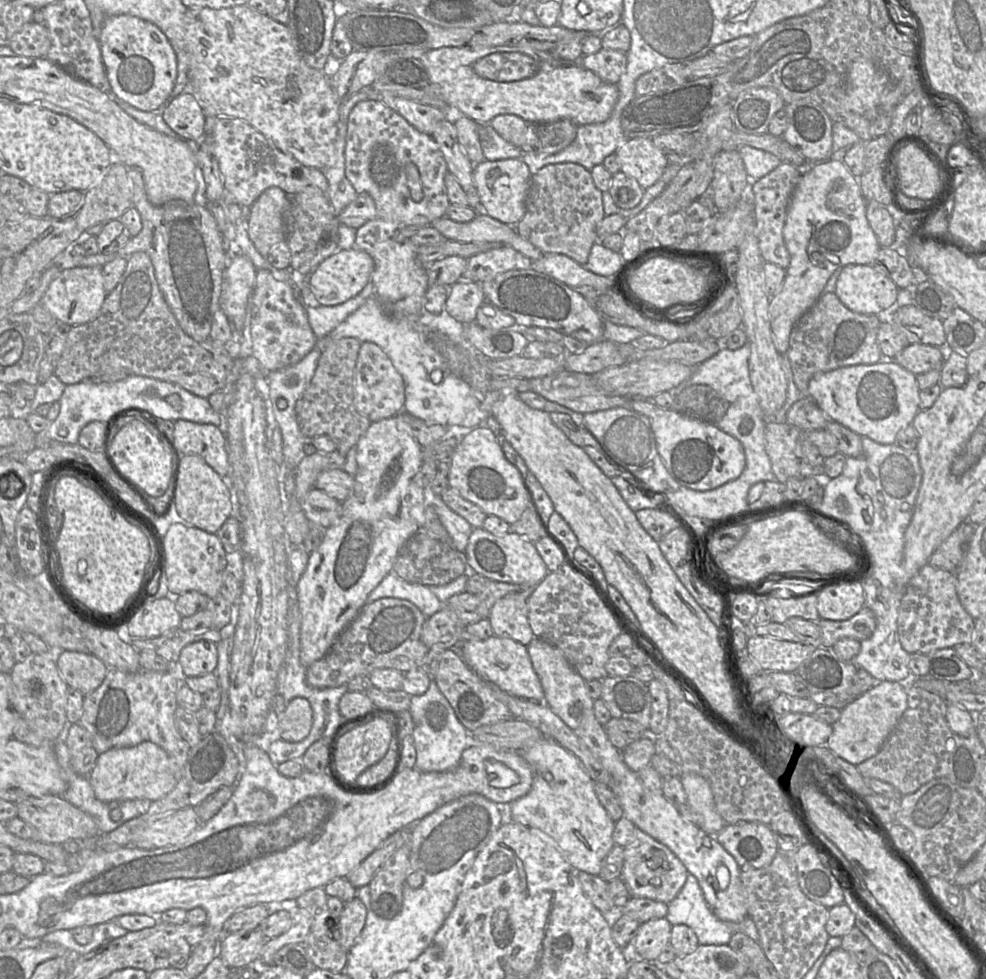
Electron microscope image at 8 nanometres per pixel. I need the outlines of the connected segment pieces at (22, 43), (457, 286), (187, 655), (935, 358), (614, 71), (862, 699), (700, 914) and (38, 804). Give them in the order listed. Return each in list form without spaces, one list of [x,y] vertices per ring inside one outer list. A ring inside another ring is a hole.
[[[26,23],[12,36],[8,46],[18,56],[46,57],[51,46],[49,30],[43,23]]]
[[[461,279],[449,287],[444,310],[462,324],[474,322],[478,308],[485,302],[486,297],[478,282]]]
[[[199,640],[189,643],[181,650],[178,673],[182,677],[201,676],[214,672],[217,664],[217,643]]]
[[[909,344],[893,360],[914,375],[919,375],[941,370],[944,364],[943,349],[932,345]]]
[[[602,48],[600,51],[581,57],[581,64],[603,81],[617,84],[626,69],[627,53]]]
[[[877,681],[841,710],[841,716],[832,725],[832,734],[826,745],[836,755],[857,766],[879,752],[907,707],[907,683]]]
[[[688,874],[681,891],[668,904],[668,912],[665,918],[672,926],[684,924],[690,927],[695,932],[699,945],[728,944],[731,936],[737,932],[742,932],[755,941],[759,940],[757,927],[750,917],[746,917],[740,922],[722,921],[718,919],[709,908],[697,878],[692,874]]]
[[[62,796],[28,797],[15,804],[17,816],[36,829],[39,841],[62,844],[69,839],[84,841],[100,833],[95,820],[89,814],[74,806]]]

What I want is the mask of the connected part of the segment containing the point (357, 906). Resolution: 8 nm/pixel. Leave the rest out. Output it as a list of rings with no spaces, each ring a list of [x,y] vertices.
[[[358,897],[345,903],[338,918],[338,939],[348,952],[360,936],[365,926],[366,916],[366,907]]]

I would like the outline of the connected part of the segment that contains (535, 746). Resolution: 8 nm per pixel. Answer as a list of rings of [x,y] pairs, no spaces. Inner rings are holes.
[[[543,737],[539,741],[536,741],[533,744],[530,744],[529,746],[525,747],[522,750],[514,750],[514,751],[519,751],[521,755],[523,756],[523,758],[526,760],[526,762],[532,768],[533,783],[532,783],[531,789],[526,795],[514,800],[513,802],[511,802],[505,807],[507,818],[512,821],[518,822],[524,826],[538,828],[542,830],[543,832],[547,833],[554,840],[554,842],[558,844],[559,852],[563,855],[565,860],[568,861],[576,871],[583,871],[592,875],[599,875],[603,860],[605,859],[605,857],[608,855],[608,853],[614,846],[612,834],[613,834],[615,822],[611,819],[606,809],[598,800],[594,792],[594,786],[593,786],[594,782],[590,778],[585,768],[581,765],[579,760],[571,752],[566,750],[564,747],[562,747],[560,744],[558,744],[554,740],[549,739],[547,737]]]

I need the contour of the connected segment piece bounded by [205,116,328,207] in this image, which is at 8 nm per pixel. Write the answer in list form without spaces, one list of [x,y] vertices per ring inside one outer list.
[[[206,116],[205,134],[213,138],[213,151],[227,194],[242,207],[251,207],[271,187],[281,188],[290,197],[307,187],[318,187],[327,192],[328,182],[320,169],[304,166],[285,154],[245,120],[230,116]]]

